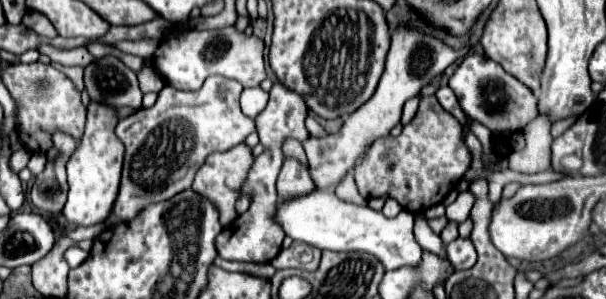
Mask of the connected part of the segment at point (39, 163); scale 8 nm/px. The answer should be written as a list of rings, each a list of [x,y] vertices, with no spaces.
[[[33,153],[27,167],[31,171],[33,176],[36,177],[44,170],[46,162],[47,159],[45,154]]]

